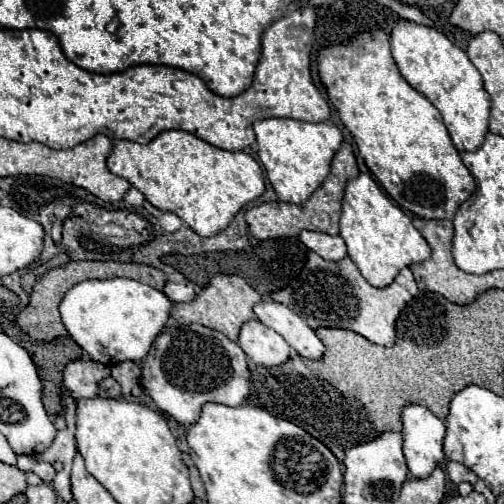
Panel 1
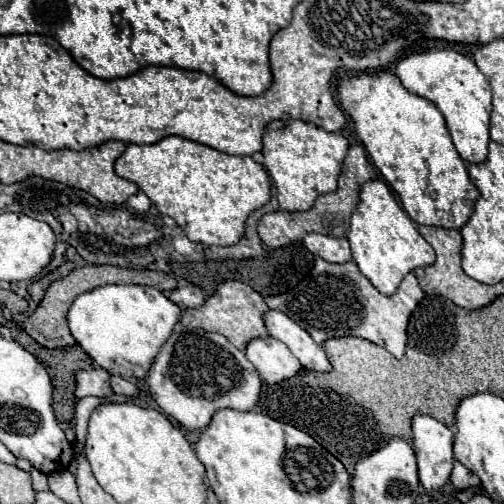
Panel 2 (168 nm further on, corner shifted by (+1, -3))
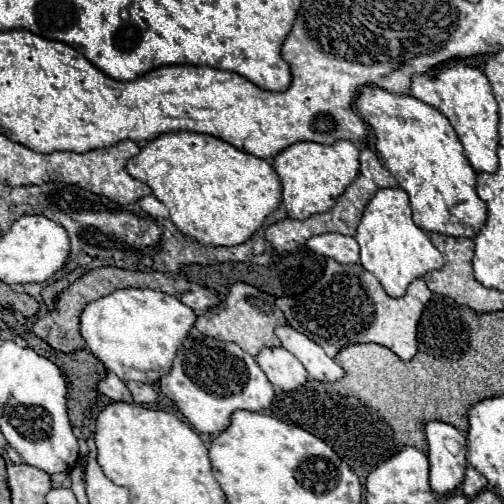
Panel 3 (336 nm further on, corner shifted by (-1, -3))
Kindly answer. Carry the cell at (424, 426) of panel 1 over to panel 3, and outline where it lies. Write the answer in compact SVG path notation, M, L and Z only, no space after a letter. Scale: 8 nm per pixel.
M428 422L426 438L430 444L430 486L436 494L450 494L464 480L466 436L446 422Z

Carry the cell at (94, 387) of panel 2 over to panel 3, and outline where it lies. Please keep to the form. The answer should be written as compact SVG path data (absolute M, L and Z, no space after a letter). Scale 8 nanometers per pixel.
M108 372L108 376L104 380L98 382L98 390L100 394L112 398L112 400L120 400L120 402L132 402L132 392L126 388L126 384L112 372Z

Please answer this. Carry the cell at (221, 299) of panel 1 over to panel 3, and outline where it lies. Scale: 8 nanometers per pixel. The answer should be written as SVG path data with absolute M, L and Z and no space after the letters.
M236 282L230 286L230 292L222 304L206 310L204 314L200 314L196 318L196 328L204 336L224 340L224 342L234 342L248 354L256 356L264 346L280 346L280 340L276 338L274 328L288 324L284 314L276 308L274 300L276 300L274 296L270 296L250 284Z

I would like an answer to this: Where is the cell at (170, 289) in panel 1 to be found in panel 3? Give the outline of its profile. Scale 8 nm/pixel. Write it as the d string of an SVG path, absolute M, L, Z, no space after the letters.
M194 288L194 290L188 290L188 292L184 292L182 296L180 296L180 300L186 304L186 306L190 306L196 314L200 314L200 312L206 312L208 308L212 308L212 306L216 306L220 300L218 300L218 296L212 292L212 290L208 290L208 288Z

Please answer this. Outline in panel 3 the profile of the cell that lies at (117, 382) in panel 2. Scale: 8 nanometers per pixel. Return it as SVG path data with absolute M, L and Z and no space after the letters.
M128 382L126 386L132 390L134 402L136 402L136 404L154 404L156 398L158 398L158 394L156 394L156 390L154 390L152 384L144 384L144 382Z

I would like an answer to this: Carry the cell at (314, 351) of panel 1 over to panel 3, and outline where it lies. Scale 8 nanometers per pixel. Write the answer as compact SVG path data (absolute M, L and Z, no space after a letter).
M278 326L276 336L280 338L282 346L304 364L310 378L320 382L336 382L344 376L344 370L332 358L328 358L326 352L316 342L296 332L294 328Z

